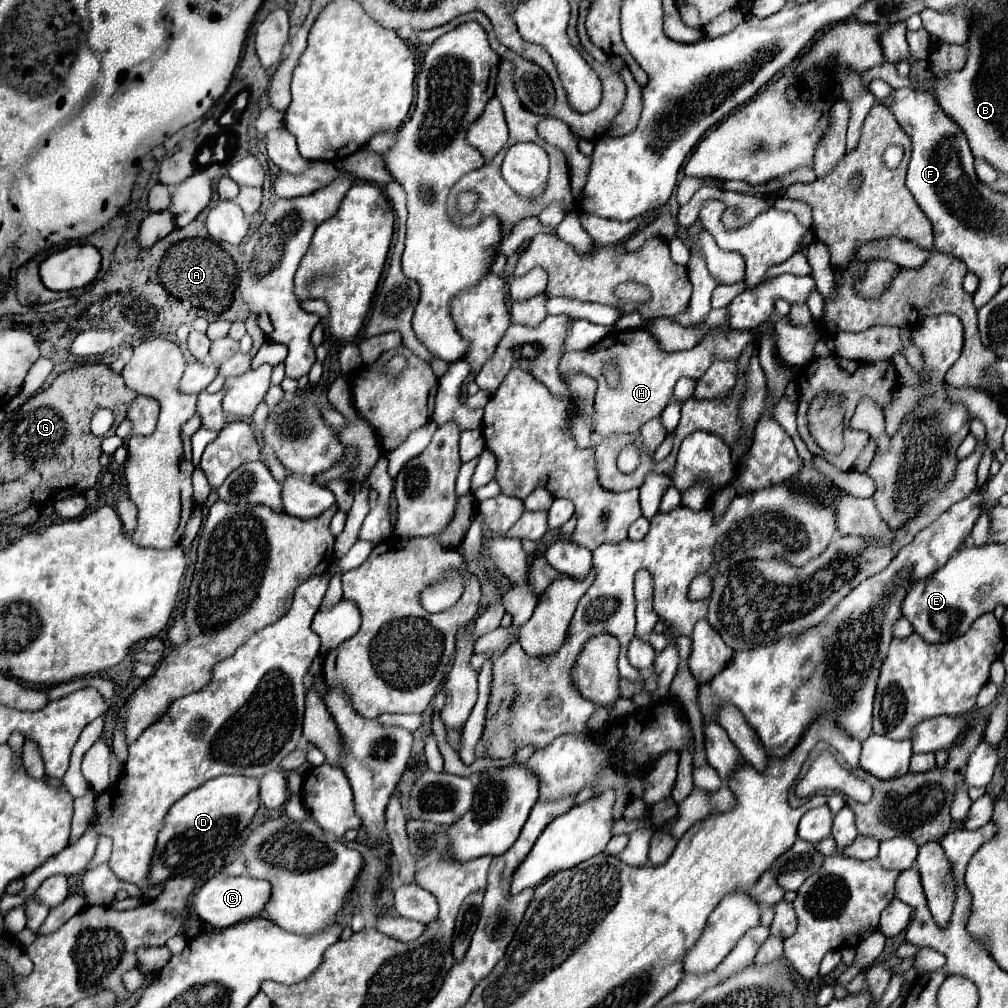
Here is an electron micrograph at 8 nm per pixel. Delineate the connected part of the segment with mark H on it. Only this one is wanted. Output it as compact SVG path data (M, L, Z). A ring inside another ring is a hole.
M647 329L637 331L613 331L595 347L589 347L585 351L571 351L563 355L561 359L561 371L563 375L571 371L579 371L585 375L591 375L597 381L597 393L595 393L595 419L593 427L599 437L607 437L611 433L635 433L653 417L659 417L665 409L665 405L673 397L673 389L677 379L691 377L699 379L715 359L737 359L743 351L743 347L753 339L755 335L751 331L719 331L713 335L707 335L699 345L695 345L689 351L675 351L667 353L659 347L659 341L655 335ZM607 359L615 359L621 369L621 387L611 389L603 377L603 363Z

